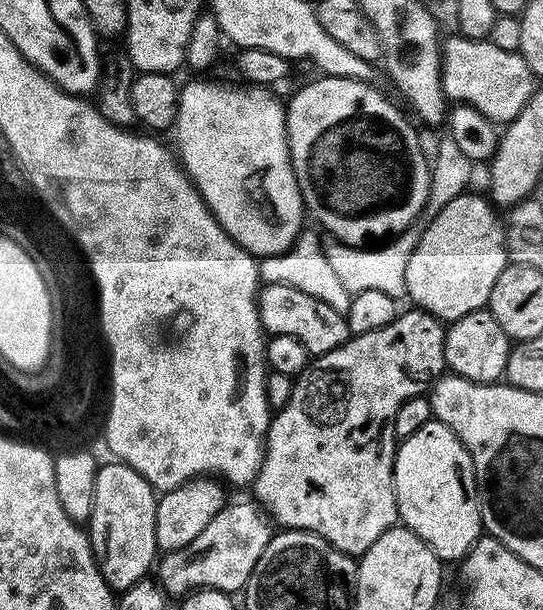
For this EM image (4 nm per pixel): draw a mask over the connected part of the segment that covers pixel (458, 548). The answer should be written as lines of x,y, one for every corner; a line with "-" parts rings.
431,420
411,436
407,436
397,447
393,459
393,483
397,493
397,517
400,525
413,530
419,540
423,540
440,558
442,563
456,563
464,558
477,539
482,537
481,506
477,503
477,481
473,471
473,461
467,448
447,428
436,420

